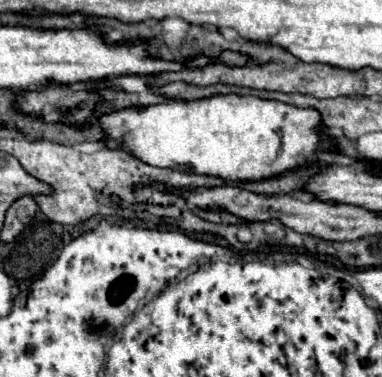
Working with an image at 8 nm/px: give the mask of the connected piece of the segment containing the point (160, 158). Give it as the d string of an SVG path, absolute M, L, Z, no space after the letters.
M236 94L212 96L192 102L168 100L162 104L150 104L144 110L118 110L102 116L100 122L104 132L108 134L108 142L128 146L128 150L146 164L218 176L224 180L262 180L268 176L276 176L296 168L298 164L314 162L306 156L330 150L332 144L324 128L320 128L320 114L316 110L292 108L276 100L260 100L256 96Z

